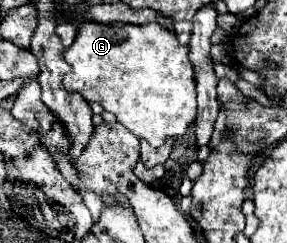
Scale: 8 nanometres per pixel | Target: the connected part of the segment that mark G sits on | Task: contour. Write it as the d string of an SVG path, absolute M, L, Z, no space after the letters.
M158 22L136 24L78 24L78 36L74 44L64 52L64 60L70 64L70 72L64 84L70 92L78 92L88 102L98 102L106 112L112 112L120 124L124 124L134 136L148 140L152 146L162 146L166 138L182 136L196 120L196 78L190 64L190 48L180 44L176 34Z

